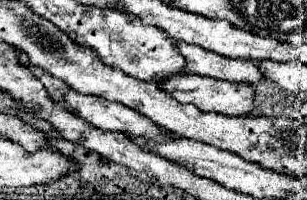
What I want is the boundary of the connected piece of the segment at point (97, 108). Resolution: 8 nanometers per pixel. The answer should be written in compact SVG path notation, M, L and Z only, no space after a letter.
M74 89L66 91L64 97L66 105L76 111L82 119L86 119L90 125L104 129L104 131L120 131L130 137L146 137L160 141L164 139L164 133L154 125L148 117L128 109L122 103L114 103L102 97L90 97L82 95Z

